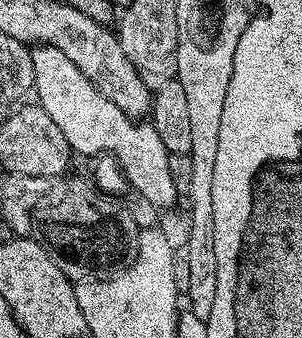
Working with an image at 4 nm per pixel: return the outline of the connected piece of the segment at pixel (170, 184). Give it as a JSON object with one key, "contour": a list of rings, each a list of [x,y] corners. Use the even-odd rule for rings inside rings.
{"contour":[[[38,45],[32,50],[35,79],[36,104],[40,105],[52,121],[63,131],[63,139],[67,139],[70,150],[74,154],[86,153],[93,157],[96,153],[110,153],[117,160],[119,168],[125,172],[129,185],[149,205],[157,209],[169,209],[179,198],[176,181],[172,178],[169,164],[169,152],[163,147],[163,139],[159,139],[159,131],[155,131],[152,123],[127,116],[111,99],[107,99],[90,83],[87,75],[50,45]]]}

